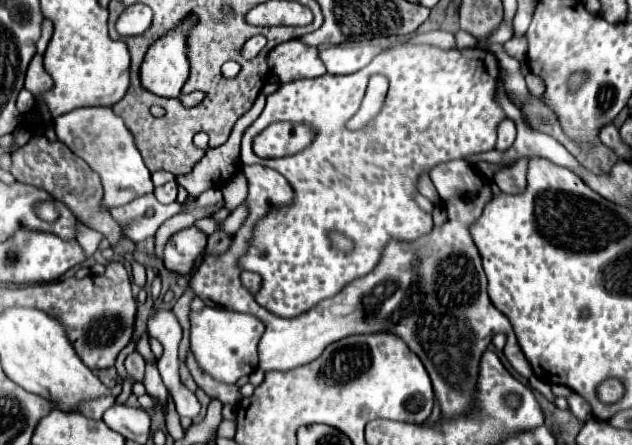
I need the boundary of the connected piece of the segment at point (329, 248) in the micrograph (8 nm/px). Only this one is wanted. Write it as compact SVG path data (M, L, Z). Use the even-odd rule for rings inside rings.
M402 44L402 46L394 46L390 50L384 50L380 52L366 68L362 68L360 72L356 74L348 74L348 76L334 76L334 74L324 74L320 78L312 78L312 80L296 80L296 82L288 82L288 84L282 84L274 94L268 96L266 100L266 108L262 112L262 116L246 128L242 136L242 165L254 165L262 164L262 166L268 166L268 168L274 168L276 172L280 172L288 184L292 186L294 190L294 200L288 204L288 206L278 206L278 208L272 208L266 216L262 216L254 230L252 230L252 238L248 242L248 250L244 256L240 256L238 260L238 266L240 270L250 270L250 272L258 272L262 276L262 290L258 292L256 296L256 302L260 306L264 306L266 310L270 310L272 314L276 316L282 316L282 318L294 318L294 316L300 316L304 312L308 312L312 306L316 306L318 302L326 300L326 298L332 298L336 296L344 286L348 286L352 280L360 278L360 276L366 276L368 272L372 272L372 268L376 268L376 264L380 262L382 258L382 252L384 248L388 246L388 242L396 240L396 242L414 242L416 238L420 236L426 236L432 232L432 214L426 214L424 210L420 210L420 206L416 204L416 194L418 194L418 180L420 180L420 174L428 174L434 166L442 164L442 162L450 162L450 160L456 160L456 158L470 158L474 154L482 154L482 152L488 152L488 150L494 150L496 148L496 130L498 130L498 124L502 120L506 120L506 112L502 110L500 102L498 102L498 76L500 76L500 66L498 66L498 60L496 56L490 52L490 50L480 50L480 48L464 48L464 50L458 50L458 48L452 48L452 50L440 50L436 46L426 46L426 44L418 44L418 46L412 46L412 44ZM372 74L382 74L390 80L390 90L388 90L388 96L386 96L386 102L382 106L382 110L378 112L378 116L372 120L370 126L366 128L360 128L360 130L348 130L344 128L342 120L336 122L336 112L340 110L350 110L352 108L352 102L362 102L362 90L366 90L368 86L368 78ZM276 120L294 120L294 122L310 122L314 128L318 128L318 136L316 140L312 142L310 148L294 154L294 156L284 156L284 158L260 158L256 154L252 154L252 138L262 132L268 124L276 122ZM332 232L338 232L338 234L344 234L348 236L352 242L354 242L354 248L350 252L342 252L338 248L332 246L332 240L330 240L330 234Z

